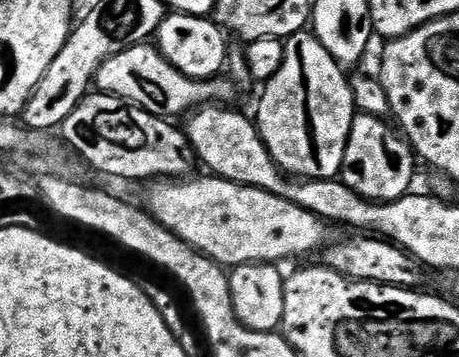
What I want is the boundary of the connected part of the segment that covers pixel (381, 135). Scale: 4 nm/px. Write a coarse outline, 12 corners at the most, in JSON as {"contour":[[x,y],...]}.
{"contour":[[356,114],[339,174],[371,202],[408,194],[410,143],[384,118]]}

